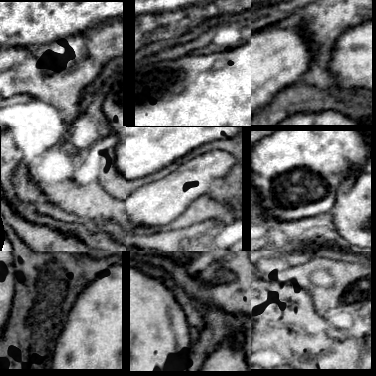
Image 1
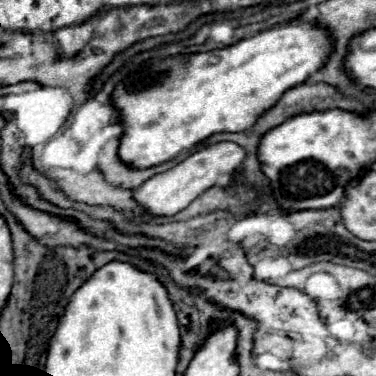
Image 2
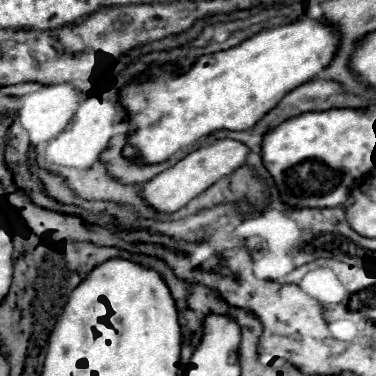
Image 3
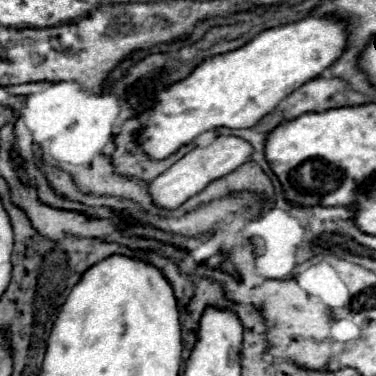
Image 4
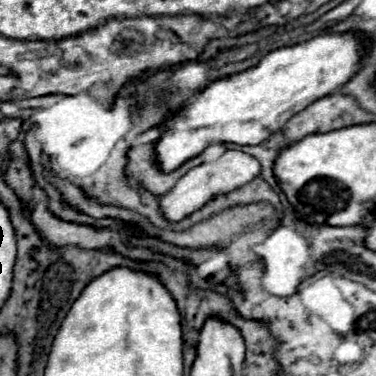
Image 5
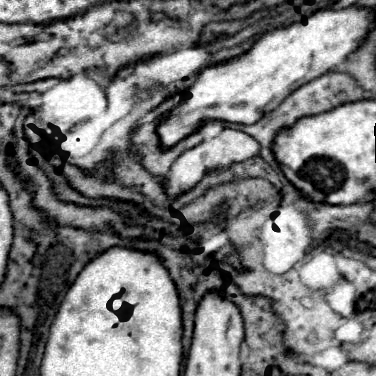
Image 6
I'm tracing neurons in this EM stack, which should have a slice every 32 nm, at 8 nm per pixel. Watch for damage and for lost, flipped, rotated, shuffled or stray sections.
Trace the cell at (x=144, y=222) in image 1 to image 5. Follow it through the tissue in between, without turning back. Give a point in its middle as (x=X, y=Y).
(x=190, y=194)

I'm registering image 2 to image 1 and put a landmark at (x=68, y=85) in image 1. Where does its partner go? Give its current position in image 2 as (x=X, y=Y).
(x=73, y=74)

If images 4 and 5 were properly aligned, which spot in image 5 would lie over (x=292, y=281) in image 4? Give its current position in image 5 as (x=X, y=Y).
(x=294, y=301)

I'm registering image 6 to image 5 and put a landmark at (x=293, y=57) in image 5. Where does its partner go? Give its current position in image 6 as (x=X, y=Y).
(x=286, y=37)

